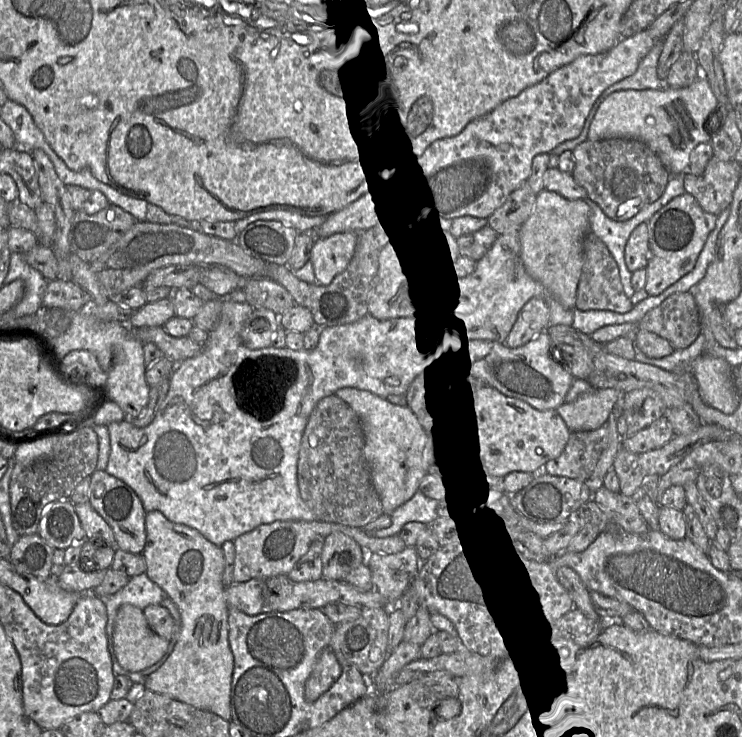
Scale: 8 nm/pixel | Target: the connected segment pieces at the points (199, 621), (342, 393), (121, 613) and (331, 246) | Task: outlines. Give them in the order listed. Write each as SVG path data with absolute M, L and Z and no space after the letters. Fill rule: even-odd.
M154 510L145 515L146 542L142 551L145 574L157 584L179 610L181 625L173 651L153 673L145 677L144 687L197 709L211 712L224 720L231 721L230 690L234 659L228 640L229 607L225 600L222 582L225 560L222 548L208 541L199 531L168 520Z
M344 387L335 394L348 403L360 418L364 433L363 455L369 468L371 482L380 497L383 512L391 514L396 508L412 498L419 489L421 479L428 471L424 428L419 418L408 406L392 403L370 391L355 387Z
M123 604L117 610L112 644L122 668L141 672L163 657L169 641L151 630L141 609Z
M339 232L326 238L316 238L311 250L316 282L328 285L336 275L346 269L353 257L358 233Z

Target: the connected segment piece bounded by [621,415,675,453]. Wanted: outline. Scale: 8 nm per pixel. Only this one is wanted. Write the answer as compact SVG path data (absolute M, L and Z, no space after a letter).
M664 415L631 437L623 437L621 447L633 453L644 453L665 445L674 435L673 428Z

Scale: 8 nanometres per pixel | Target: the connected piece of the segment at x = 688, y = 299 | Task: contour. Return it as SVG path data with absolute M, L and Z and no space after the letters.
M693 293L672 294L643 316L638 329L666 339L675 350L688 347L702 333L700 312Z

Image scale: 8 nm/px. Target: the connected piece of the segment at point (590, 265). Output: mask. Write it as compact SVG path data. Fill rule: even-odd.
M591 231L583 242L584 263L576 291L575 307L581 311L605 310L620 314L629 312L633 304L625 295L618 266L607 246Z

